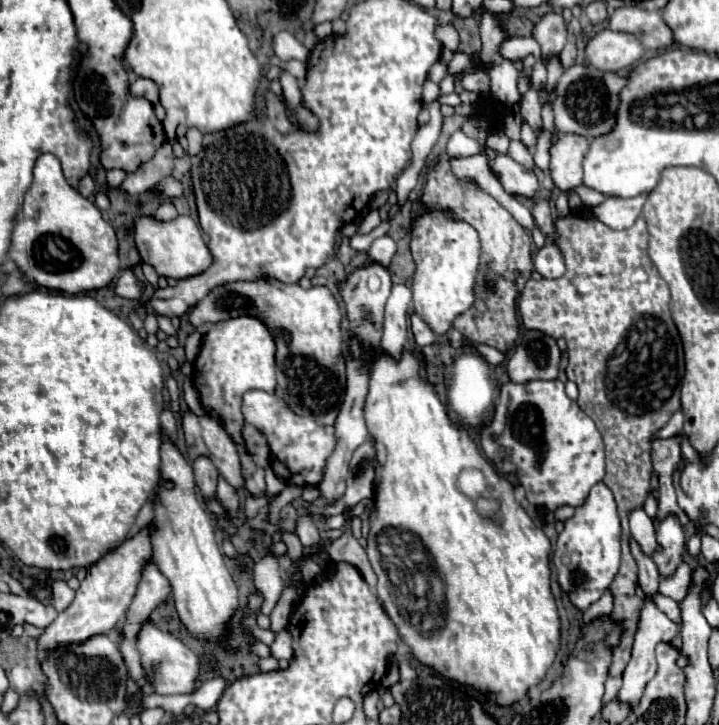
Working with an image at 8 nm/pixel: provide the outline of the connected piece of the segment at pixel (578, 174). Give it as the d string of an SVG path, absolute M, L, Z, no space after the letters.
M566 134L552 142L550 174L560 190L572 190L582 184L582 160L588 152L588 140L576 134Z

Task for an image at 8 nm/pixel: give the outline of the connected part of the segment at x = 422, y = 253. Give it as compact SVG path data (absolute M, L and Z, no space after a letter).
M434 210L412 224L410 248L416 262L412 280L414 312L434 330L434 334L446 334L452 328L452 322L474 304L480 256L478 232L470 224L454 220L448 210Z

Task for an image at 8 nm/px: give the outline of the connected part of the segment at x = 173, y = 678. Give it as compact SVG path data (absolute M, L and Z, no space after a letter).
M146 622L138 634L136 646L142 656L142 668L154 668L154 688L158 694L192 694L196 690L196 682L200 680L200 658L176 636Z

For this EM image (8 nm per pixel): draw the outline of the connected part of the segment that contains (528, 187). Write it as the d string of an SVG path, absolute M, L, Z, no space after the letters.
M486 150L486 156L488 156L490 168L498 174L498 180L506 192L528 200L536 198L538 180L532 170L526 170L524 166L514 162L508 154L496 154L492 150Z

